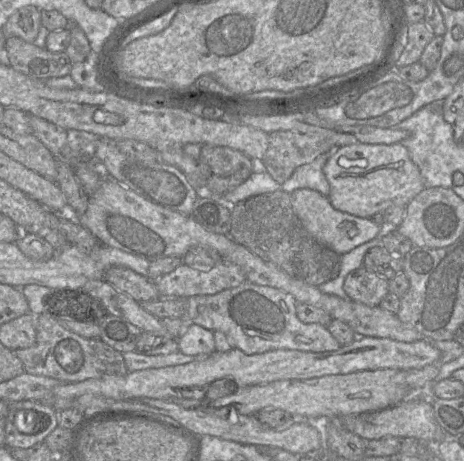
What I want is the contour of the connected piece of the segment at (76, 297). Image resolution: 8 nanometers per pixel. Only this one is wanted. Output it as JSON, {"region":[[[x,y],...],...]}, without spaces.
{"region":[[[53,290],[48,297],[48,311],[54,316],[68,316],[92,323],[99,323],[107,314],[99,301],[82,290]]]}

